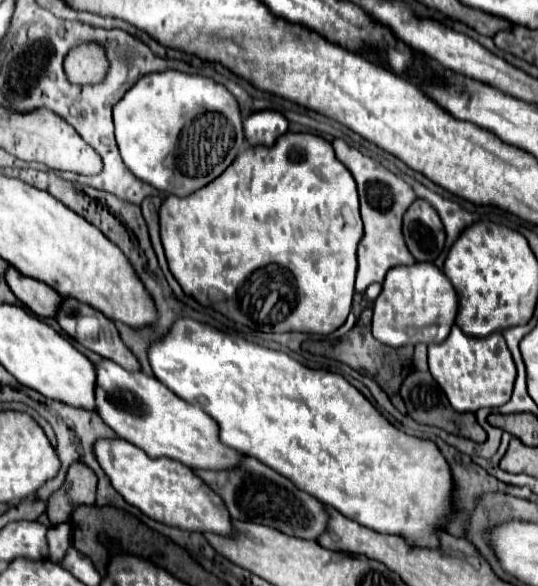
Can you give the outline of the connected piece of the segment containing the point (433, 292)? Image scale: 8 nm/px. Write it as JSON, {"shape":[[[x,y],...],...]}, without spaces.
{"shape":[[[415,263],[395,267],[383,281],[383,291],[373,301],[373,337],[389,347],[417,345],[417,343],[441,343],[447,339],[455,315],[457,315],[457,293],[449,279],[433,263]]]}

